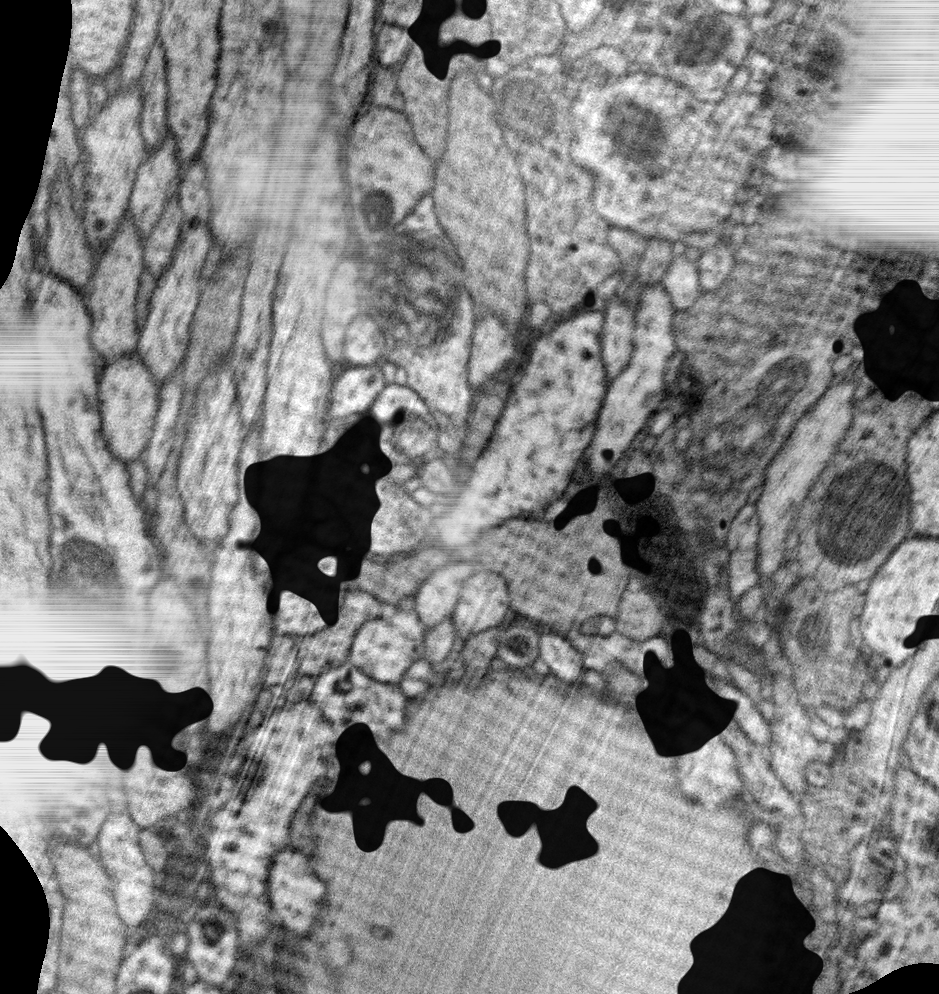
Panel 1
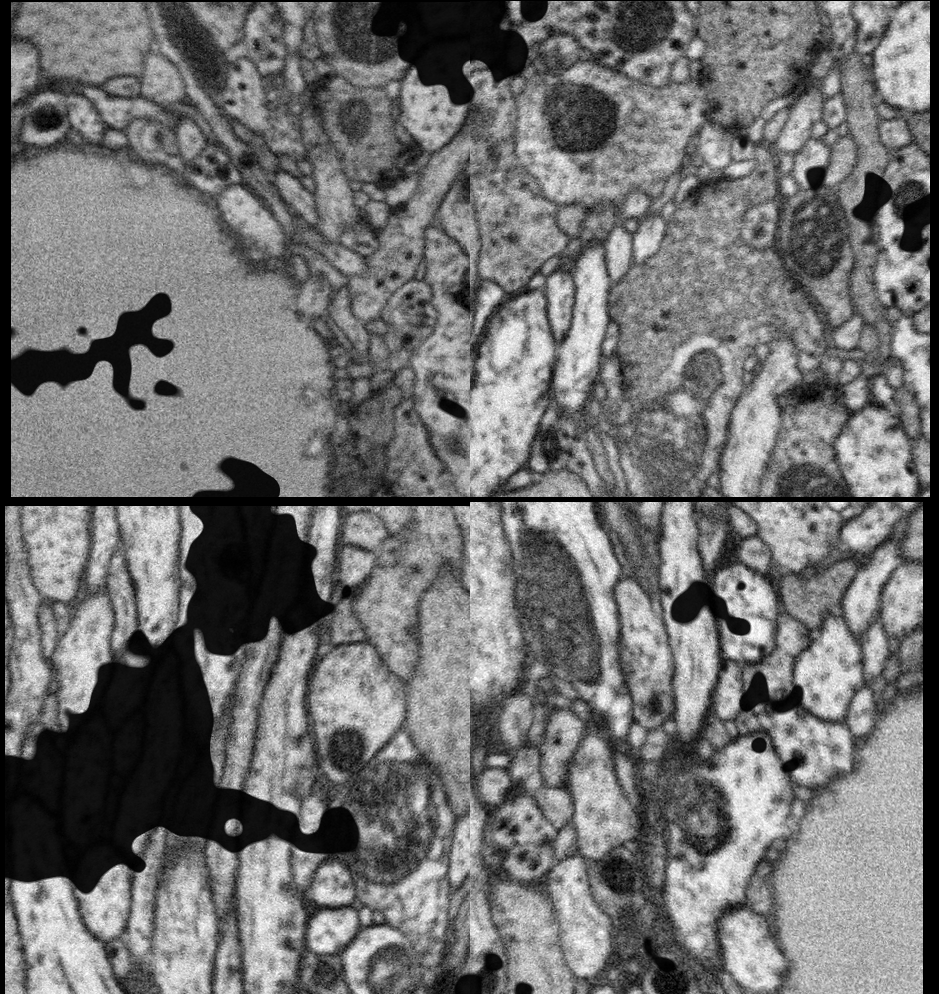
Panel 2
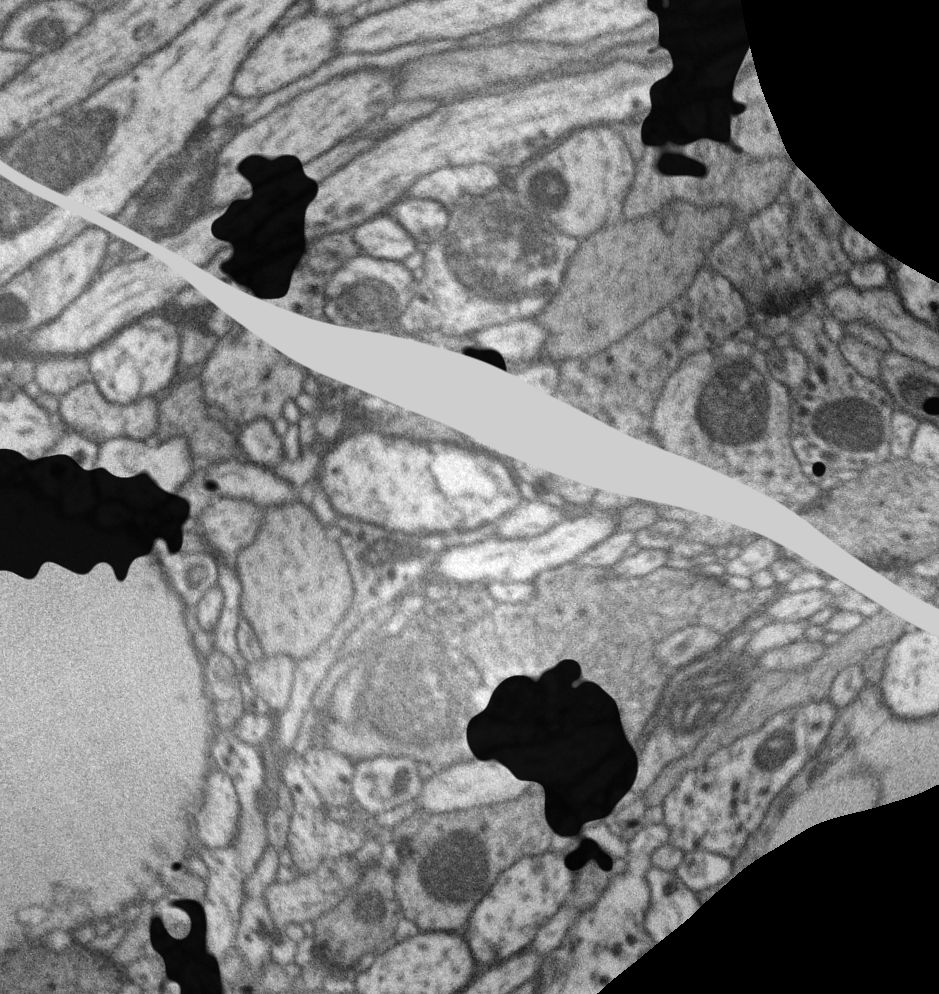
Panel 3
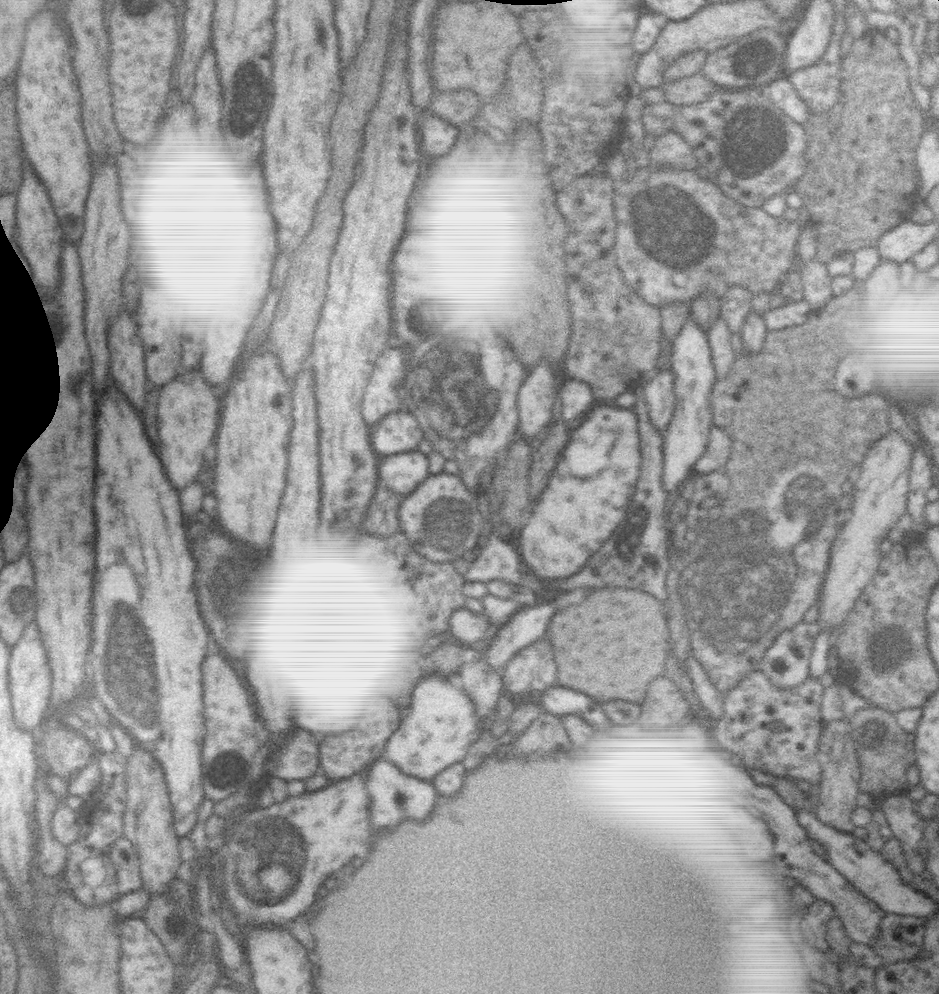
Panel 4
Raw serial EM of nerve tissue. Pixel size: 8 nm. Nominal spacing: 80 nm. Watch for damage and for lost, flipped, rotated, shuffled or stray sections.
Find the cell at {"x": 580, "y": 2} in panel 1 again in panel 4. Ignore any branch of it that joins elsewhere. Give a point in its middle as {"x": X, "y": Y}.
{"x": 718, "y": 25}

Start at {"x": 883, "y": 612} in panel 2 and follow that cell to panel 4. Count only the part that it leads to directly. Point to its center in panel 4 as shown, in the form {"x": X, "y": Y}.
{"x": 534, "y": 670}

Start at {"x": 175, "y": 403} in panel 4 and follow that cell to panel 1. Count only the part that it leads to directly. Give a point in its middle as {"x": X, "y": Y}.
{"x": 129, "y": 400}

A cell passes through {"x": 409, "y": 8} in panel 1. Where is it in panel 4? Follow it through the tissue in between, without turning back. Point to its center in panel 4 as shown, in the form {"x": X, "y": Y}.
{"x": 457, "y": 108}

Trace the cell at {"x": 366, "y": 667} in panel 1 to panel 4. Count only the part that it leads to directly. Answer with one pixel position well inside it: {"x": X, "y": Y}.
{"x": 435, "y": 733}

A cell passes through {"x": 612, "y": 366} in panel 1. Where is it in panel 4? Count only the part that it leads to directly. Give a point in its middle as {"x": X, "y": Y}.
{"x": 659, "y": 395}

